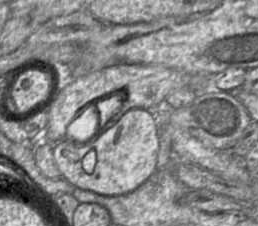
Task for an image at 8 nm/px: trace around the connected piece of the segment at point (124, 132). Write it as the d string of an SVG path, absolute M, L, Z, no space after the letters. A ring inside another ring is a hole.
M141 108L128 110L112 127L97 134L89 142L77 143L65 138L53 144L53 157L62 178L76 188L108 196L129 193L150 178L157 170L158 151L159 117L157 117L157 111Z

